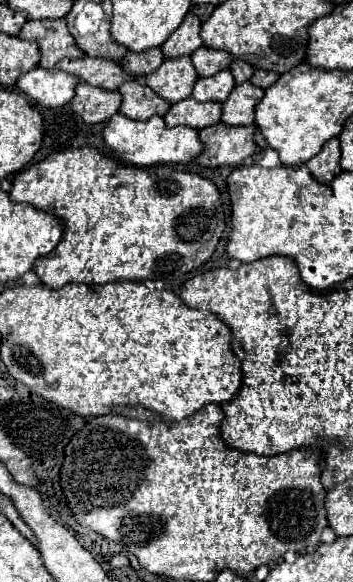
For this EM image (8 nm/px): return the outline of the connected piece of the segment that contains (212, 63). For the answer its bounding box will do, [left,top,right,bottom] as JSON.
[191,47,233,77]

